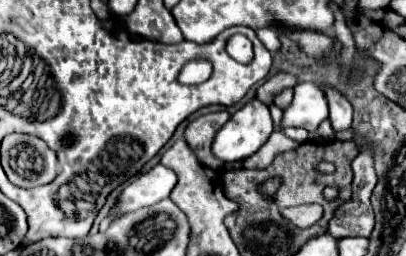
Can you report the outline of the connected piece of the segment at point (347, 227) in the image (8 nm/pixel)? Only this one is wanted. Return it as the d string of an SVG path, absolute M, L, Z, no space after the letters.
M356 186L354 194L348 202L340 204L328 222L328 234L332 238L344 236L370 236L374 228L374 212L370 204L372 186Z

